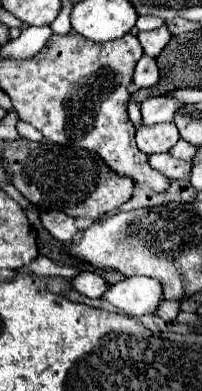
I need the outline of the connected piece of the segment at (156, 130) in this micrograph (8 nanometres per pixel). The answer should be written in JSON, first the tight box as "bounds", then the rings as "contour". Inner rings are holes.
{"bounds":[136,124,180,154],"contour":[[[154,124],[140,126],[136,130],[136,144],[144,154],[162,154],[170,152],[170,148],[180,140],[180,132],[174,124]]]}

